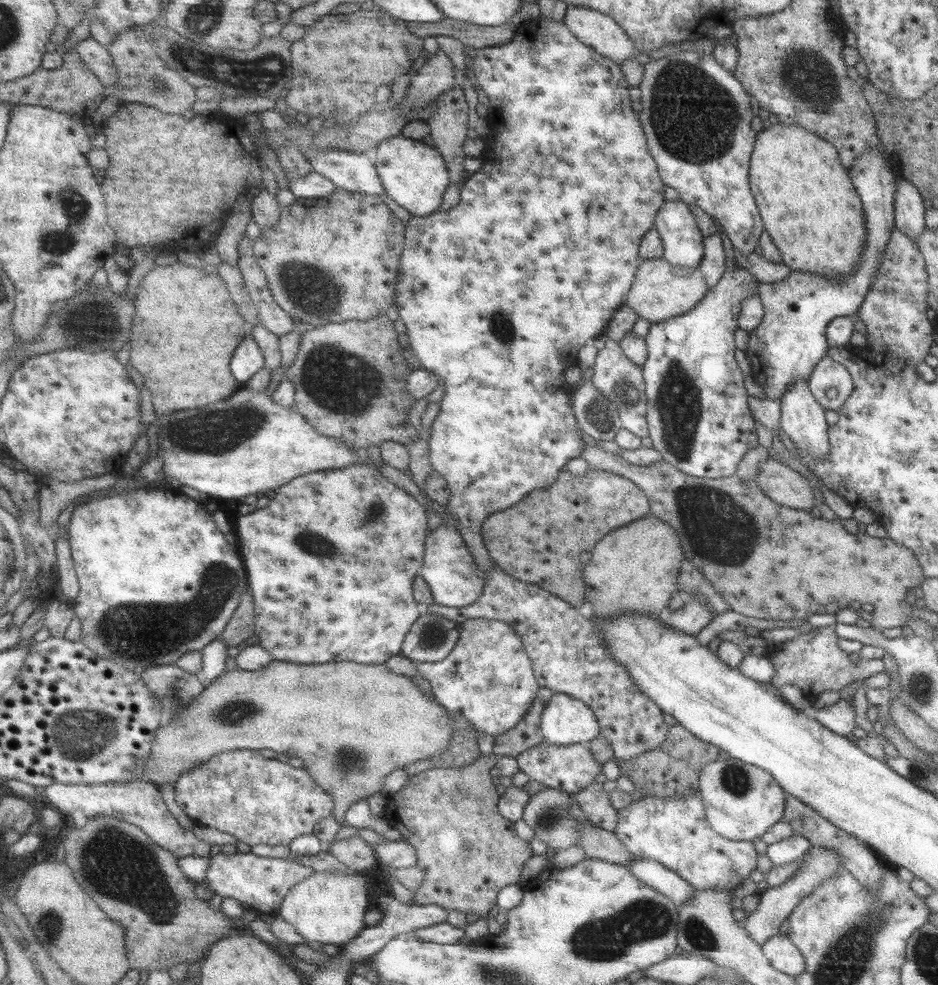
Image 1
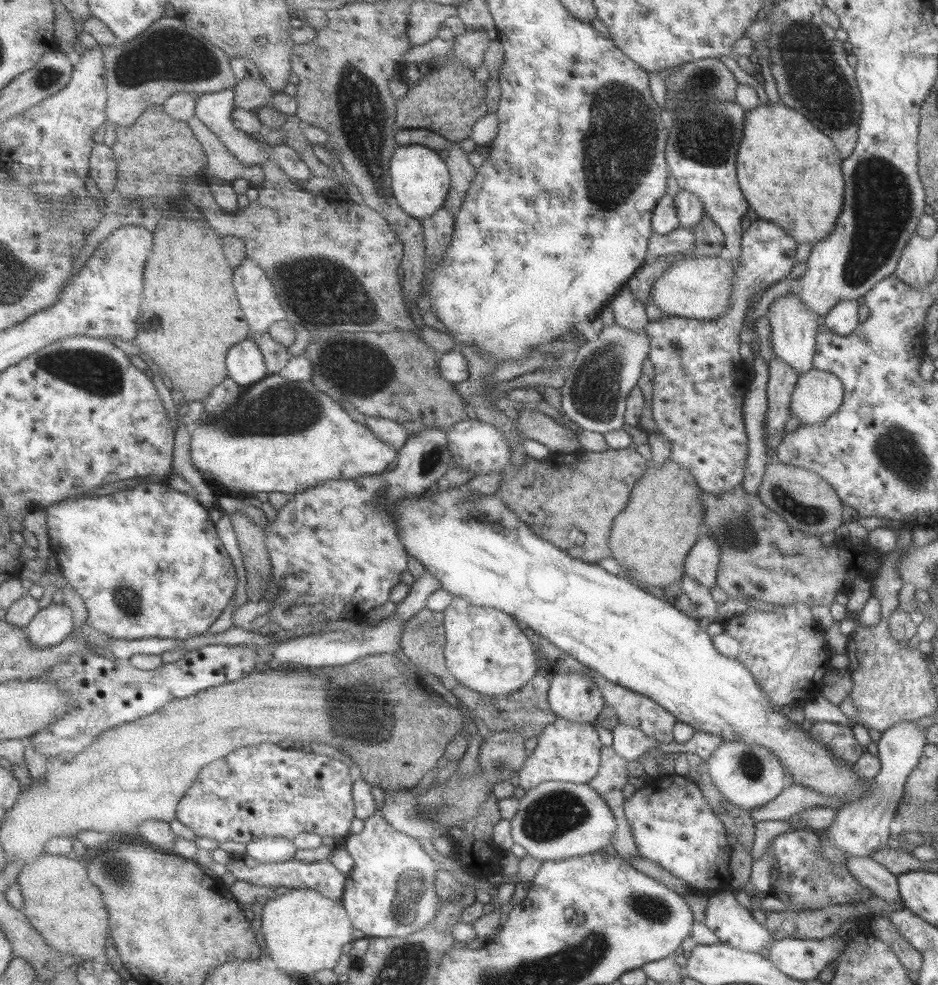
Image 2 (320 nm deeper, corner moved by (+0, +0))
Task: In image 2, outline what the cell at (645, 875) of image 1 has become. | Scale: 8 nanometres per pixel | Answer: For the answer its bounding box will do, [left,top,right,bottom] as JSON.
[704,892,774,953]

